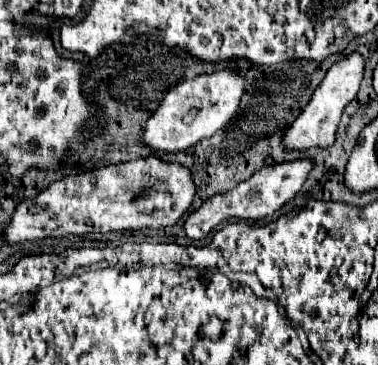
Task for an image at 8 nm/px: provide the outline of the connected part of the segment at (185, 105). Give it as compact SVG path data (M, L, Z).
M224 68L212 74L200 74L194 80L186 80L164 96L158 110L148 118L140 140L158 152L186 150L202 138L208 138L226 128L238 116L244 92L246 76L238 68Z

